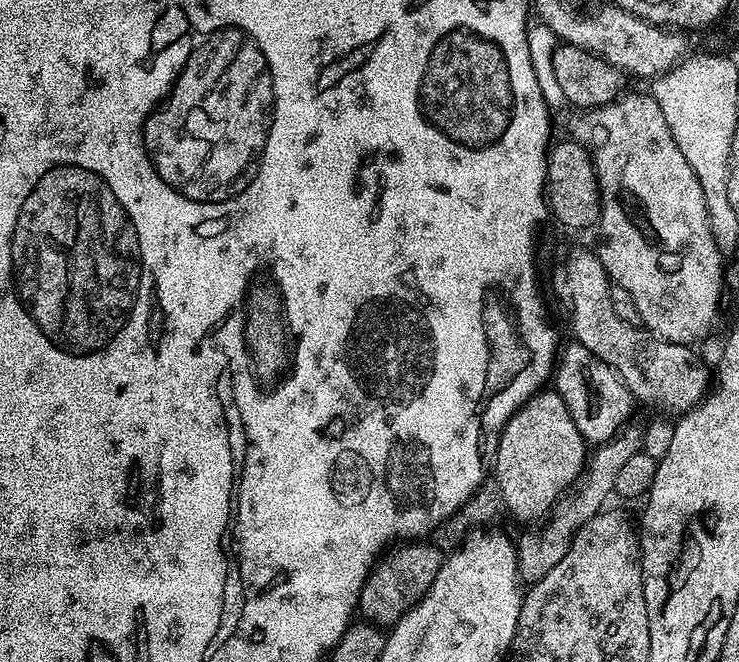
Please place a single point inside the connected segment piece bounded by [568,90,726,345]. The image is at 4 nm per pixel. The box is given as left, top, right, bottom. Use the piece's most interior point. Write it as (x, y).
(656, 240)

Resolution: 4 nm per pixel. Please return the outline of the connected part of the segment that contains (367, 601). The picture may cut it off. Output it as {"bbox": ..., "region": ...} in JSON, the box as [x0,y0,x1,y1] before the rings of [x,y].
{"bbox":[358,542,442,624],"region":[[[400,542],[389,547],[372,565],[360,591],[358,612],[367,623],[397,624],[427,594],[442,563],[442,553],[432,542]]]}

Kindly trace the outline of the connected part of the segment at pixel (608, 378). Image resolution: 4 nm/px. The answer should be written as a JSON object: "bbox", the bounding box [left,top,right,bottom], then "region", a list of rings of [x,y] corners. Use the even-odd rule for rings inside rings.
{"bbox":[554,342,634,445],"region":[[[569,342],[558,352],[554,369],[554,391],[566,402],[574,426],[584,435],[589,445],[609,443],[612,437],[629,423],[634,399],[622,378],[610,365],[592,356],[590,350],[577,342]]]}

